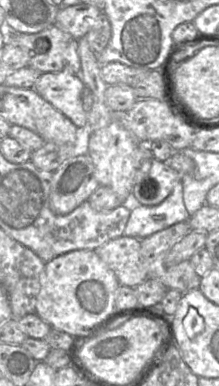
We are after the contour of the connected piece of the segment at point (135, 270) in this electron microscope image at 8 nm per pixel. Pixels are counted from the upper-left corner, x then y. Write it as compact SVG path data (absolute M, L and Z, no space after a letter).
M122 235L95 249L112 269L120 285L136 287L148 278L138 238Z

